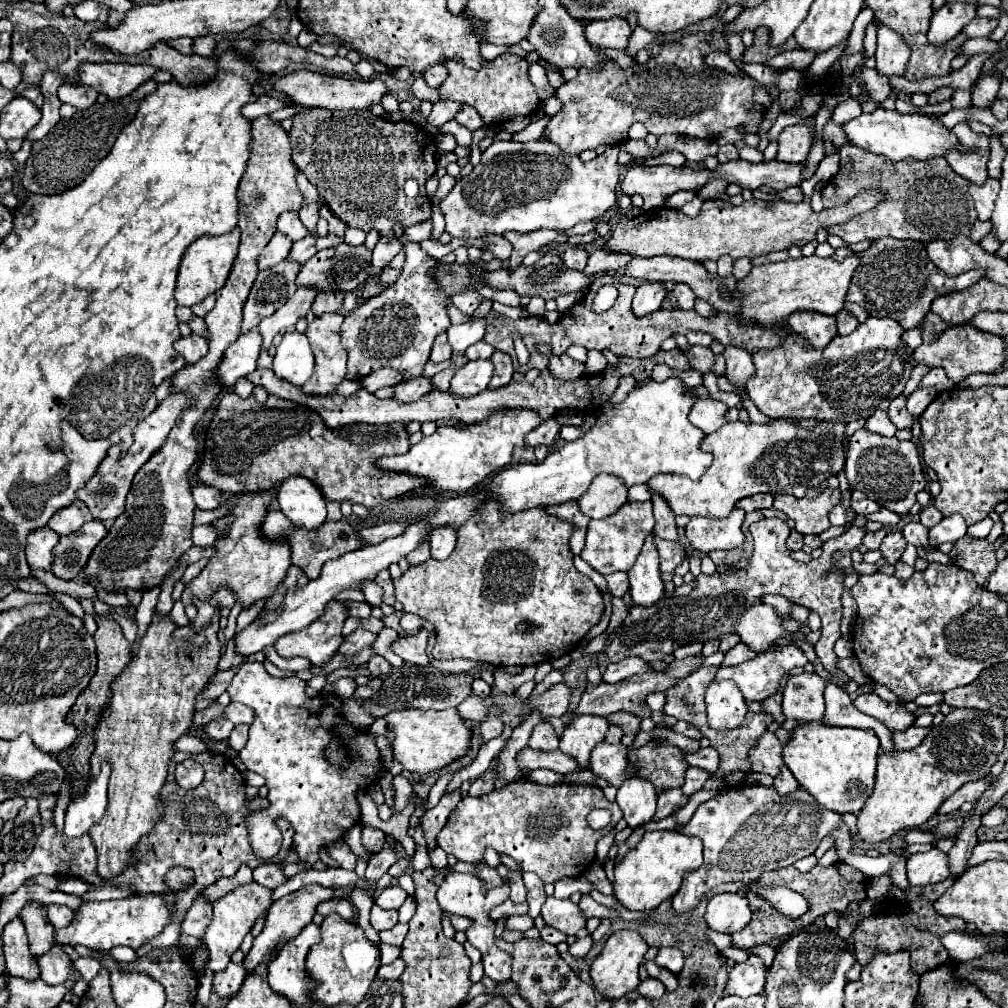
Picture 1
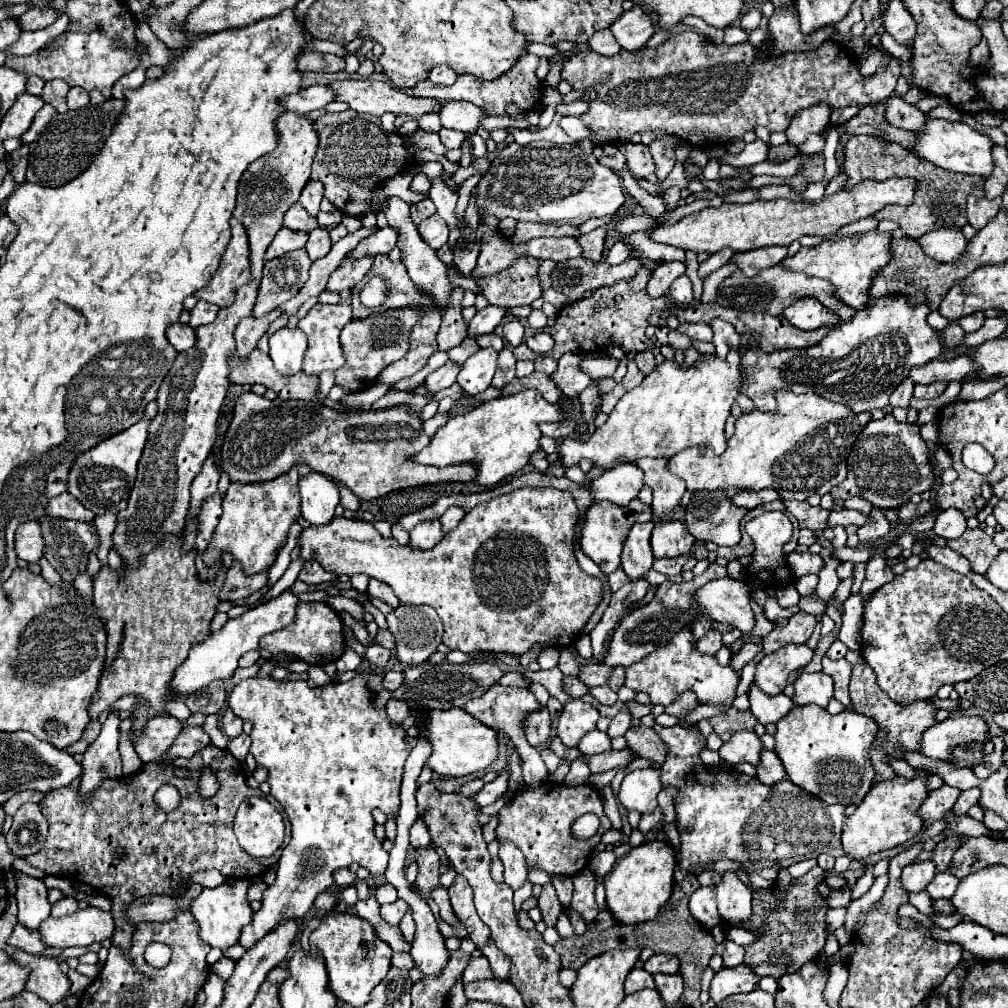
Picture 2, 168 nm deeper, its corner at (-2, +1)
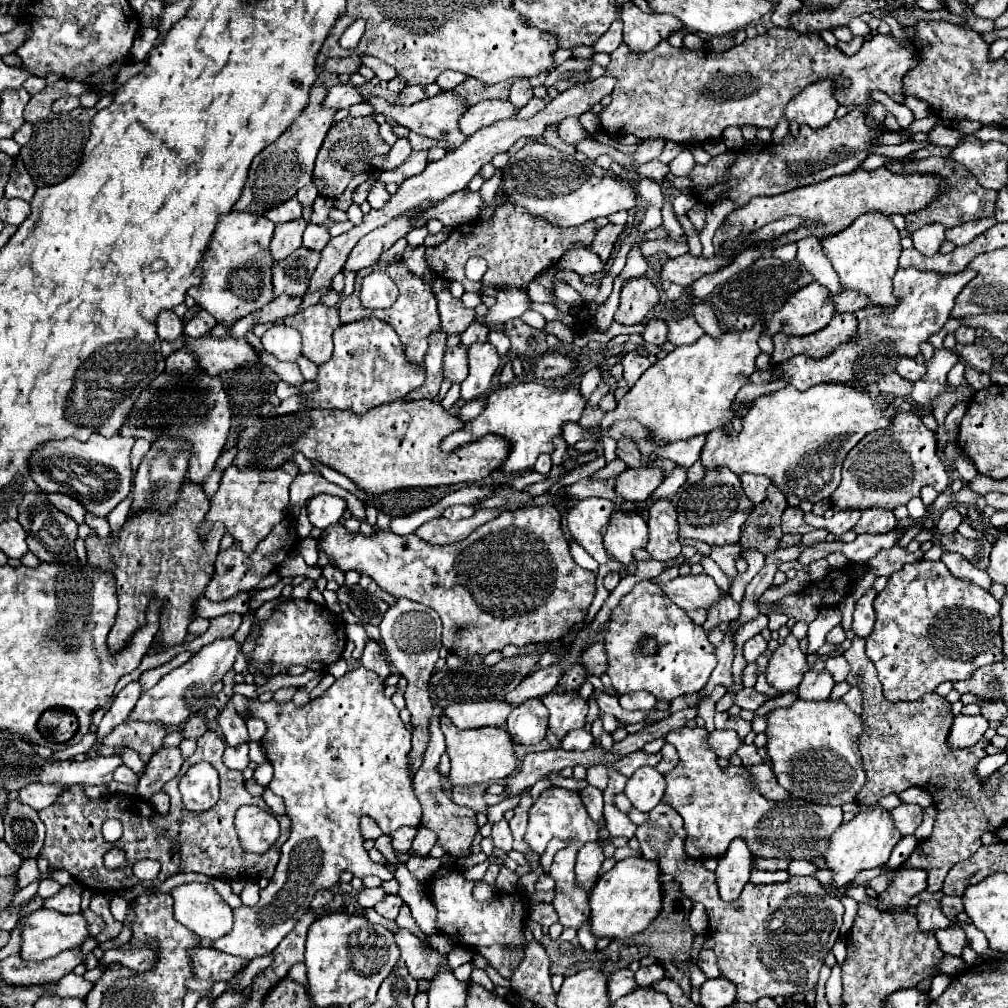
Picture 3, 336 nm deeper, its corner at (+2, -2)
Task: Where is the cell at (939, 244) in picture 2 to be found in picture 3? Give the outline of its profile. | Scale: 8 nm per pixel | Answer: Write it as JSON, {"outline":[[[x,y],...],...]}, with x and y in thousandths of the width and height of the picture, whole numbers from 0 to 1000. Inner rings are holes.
{"outline":[[[925,222],[925,224],[913,226],[911,230],[905,232],[907,246],[917,254],[929,254],[933,250],[935,240],[938,238],[937,230],[938,230],[938,226],[935,226],[935,222]]]}

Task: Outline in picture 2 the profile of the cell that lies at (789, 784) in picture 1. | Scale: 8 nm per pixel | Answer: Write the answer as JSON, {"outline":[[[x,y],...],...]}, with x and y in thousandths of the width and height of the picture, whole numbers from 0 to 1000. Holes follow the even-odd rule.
{"outline":[[[756,743],[754,757],[750,759],[750,771],[752,771],[756,777],[760,777],[760,779],[768,779],[768,777],[780,773],[778,759],[776,759],[776,755],[772,753],[772,749],[770,749],[768,745]]]}

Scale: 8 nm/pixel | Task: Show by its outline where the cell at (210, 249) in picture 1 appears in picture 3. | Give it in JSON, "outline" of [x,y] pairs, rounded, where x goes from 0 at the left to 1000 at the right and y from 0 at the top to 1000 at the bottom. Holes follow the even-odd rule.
{"outline":[[[226,210],[216,216],[214,230],[206,242],[196,270],[200,274],[198,284],[190,284],[187,292],[198,306],[208,310],[216,319],[230,323],[240,313],[258,308],[270,298],[268,290],[268,236],[272,222],[262,214],[248,214],[242,210]]]}

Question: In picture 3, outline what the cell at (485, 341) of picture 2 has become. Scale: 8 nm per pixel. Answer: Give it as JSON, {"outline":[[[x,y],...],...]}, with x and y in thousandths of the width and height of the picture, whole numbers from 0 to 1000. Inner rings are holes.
{"outline":[[[490,327],[490,329],[486,329],[486,331],[484,331],[484,339],[494,347],[496,353],[500,353],[500,351],[504,349],[504,345],[506,345],[506,337],[500,333],[498,327]]]}

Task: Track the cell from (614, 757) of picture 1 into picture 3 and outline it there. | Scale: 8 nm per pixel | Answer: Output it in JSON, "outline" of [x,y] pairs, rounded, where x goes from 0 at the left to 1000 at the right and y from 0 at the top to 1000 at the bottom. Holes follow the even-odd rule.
{"outline":[[[573,724],[573,726],[563,726],[560,730],[560,744],[585,744],[589,740],[589,732],[583,724]]]}

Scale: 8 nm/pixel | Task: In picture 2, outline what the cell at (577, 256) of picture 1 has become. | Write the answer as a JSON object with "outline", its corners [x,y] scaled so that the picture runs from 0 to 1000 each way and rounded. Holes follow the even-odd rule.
{"outline":[[[593,225],[587,231],[575,233],[573,241],[579,247],[579,257],[585,259],[595,259],[597,257],[597,249],[599,249],[599,239],[601,239],[601,225]]]}

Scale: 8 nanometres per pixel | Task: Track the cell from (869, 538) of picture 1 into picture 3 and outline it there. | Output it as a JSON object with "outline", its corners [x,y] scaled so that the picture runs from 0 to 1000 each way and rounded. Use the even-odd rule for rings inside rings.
{"outline":[[[861,504],[859,508],[855,508],[855,514],[847,522],[847,528],[849,530],[879,530],[885,524],[889,524],[889,520],[891,518],[883,506]]]}

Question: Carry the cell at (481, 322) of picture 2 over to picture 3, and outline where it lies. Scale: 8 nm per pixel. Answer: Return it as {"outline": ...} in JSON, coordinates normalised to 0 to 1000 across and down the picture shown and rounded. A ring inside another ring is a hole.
{"outline":[[[498,286],[492,292],[492,302],[484,306],[484,312],[480,313],[480,323],[494,325],[502,321],[508,315],[516,315],[524,308],[524,292],[516,286]]]}

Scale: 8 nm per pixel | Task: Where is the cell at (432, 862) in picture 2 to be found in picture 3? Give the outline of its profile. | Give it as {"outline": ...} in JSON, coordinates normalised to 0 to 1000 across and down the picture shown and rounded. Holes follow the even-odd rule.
{"outline":[[[415,821],[415,829],[411,831],[411,835],[409,835],[409,845],[413,847],[413,849],[425,849],[425,847],[415,847],[415,845],[427,845],[429,843],[429,839],[431,839],[431,825],[423,825],[421,821]]]}

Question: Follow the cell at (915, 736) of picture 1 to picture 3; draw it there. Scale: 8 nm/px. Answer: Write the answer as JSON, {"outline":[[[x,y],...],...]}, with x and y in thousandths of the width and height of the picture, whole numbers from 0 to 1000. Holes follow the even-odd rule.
{"outline":[[[948,710],[942,728],[940,728],[940,742],[962,742],[970,738],[980,724],[980,714],[976,710]]]}

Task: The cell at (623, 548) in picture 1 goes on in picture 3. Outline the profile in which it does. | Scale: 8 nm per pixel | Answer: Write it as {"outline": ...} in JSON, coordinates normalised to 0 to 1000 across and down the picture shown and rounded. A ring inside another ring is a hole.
{"outline":[[[579,494],[563,506],[563,524],[569,536],[593,558],[601,560],[603,548],[597,540],[605,512],[609,508],[631,510],[633,498],[607,498],[599,494]]]}

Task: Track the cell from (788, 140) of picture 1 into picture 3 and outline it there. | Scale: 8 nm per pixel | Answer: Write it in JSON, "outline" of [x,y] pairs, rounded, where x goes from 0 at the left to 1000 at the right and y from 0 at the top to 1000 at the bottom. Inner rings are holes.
{"outline":[[[808,81],[800,85],[784,103],[780,105],[780,119],[792,121],[794,125],[800,123],[804,127],[815,127],[823,123],[829,115],[831,101],[825,95],[825,83],[821,81]]]}

